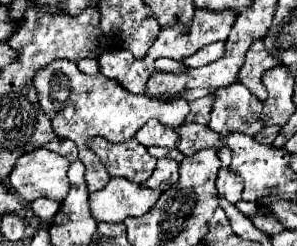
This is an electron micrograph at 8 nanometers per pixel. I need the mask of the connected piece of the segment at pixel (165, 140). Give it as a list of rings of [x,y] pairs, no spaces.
[[[151,119],[147,121],[135,135],[135,139],[139,143],[143,143],[145,147],[151,147],[151,145],[157,145],[157,147],[175,147],[177,145],[177,133],[175,129],[159,123],[157,119]]]

